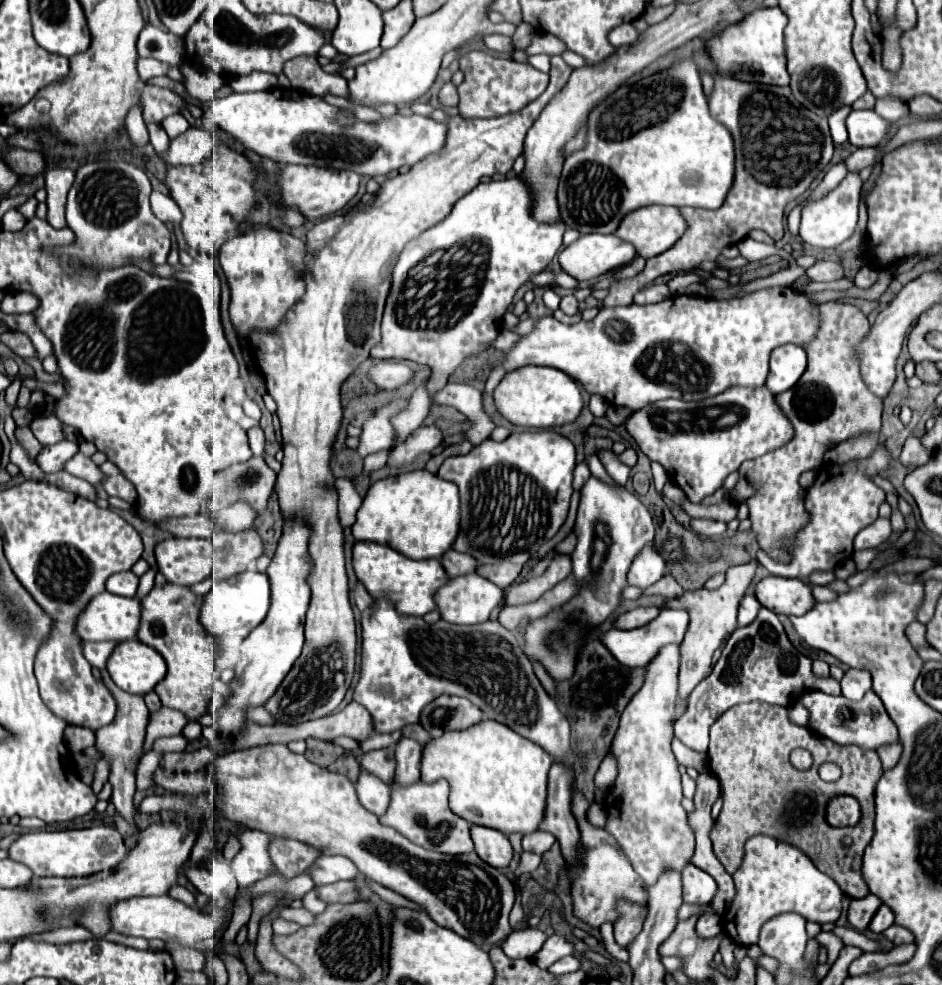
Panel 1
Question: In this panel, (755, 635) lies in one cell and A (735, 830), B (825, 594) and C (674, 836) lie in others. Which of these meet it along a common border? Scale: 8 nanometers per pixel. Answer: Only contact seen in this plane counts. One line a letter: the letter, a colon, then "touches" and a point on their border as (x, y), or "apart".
A: touches (736, 705)
B: apart
C: touches (672, 727)

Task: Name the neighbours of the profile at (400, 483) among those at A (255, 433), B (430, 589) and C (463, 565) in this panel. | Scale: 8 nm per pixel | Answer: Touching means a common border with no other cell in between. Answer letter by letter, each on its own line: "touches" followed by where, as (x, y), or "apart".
A: apart
B: touches (397, 551)
C: touches (443, 553)

